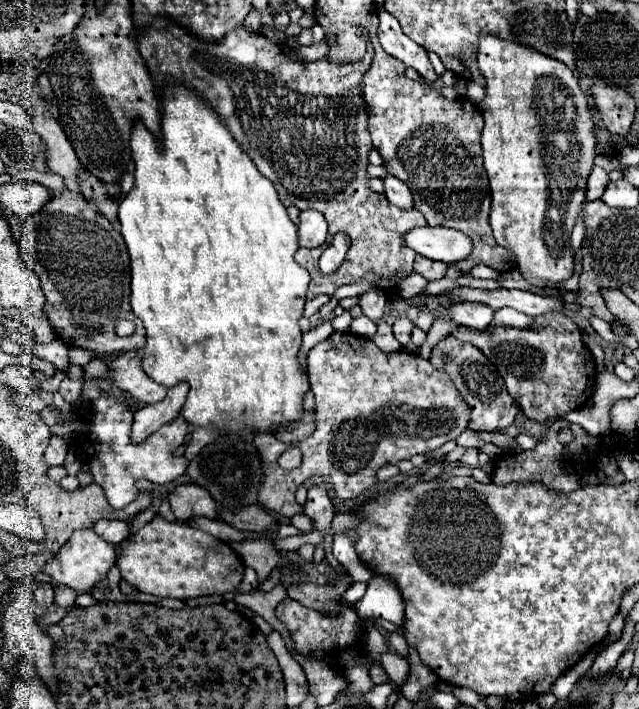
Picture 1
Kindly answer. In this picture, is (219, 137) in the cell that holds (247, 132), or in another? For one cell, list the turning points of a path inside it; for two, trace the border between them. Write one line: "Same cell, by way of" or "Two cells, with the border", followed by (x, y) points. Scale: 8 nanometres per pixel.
Two cells, with the border (204, 101), (218, 113), (220, 119), (224, 122), (225, 128), (228, 128), (232, 137), (240, 145), (242, 151), (254, 162), (258, 171)

